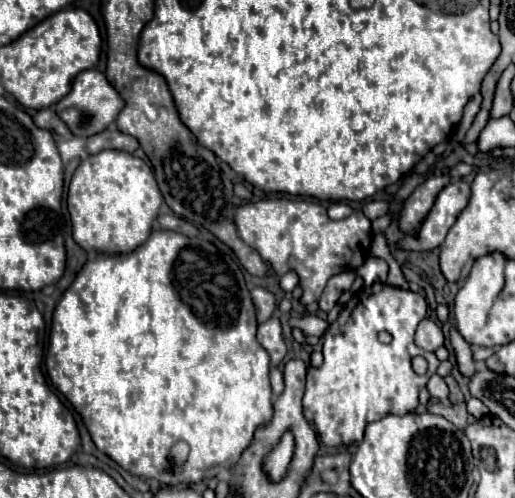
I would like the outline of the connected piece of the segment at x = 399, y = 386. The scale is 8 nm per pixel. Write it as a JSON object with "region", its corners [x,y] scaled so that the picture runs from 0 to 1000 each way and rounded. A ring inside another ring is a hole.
{"region":[[[730,566],[726,574],[703,578],[699,586],[691,586],[680,610],[664,622],[664,635],[637,655],[633,671],[625,675],[629,727],[621,739],[598,743],[594,791],[590,791],[590,835],[602,847],[610,847],[621,871],[621,884],[629,892],[676,896],[683,888],[699,888],[707,876],[707,859],[718,847],[718,827],[726,827],[726,843],[734,843],[750,835],[753,823],[788,823],[788,831],[808,823],[816,775],[827,775],[831,759],[847,747],[854,731],[843,707],[823,707],[804,691],[804,663],[812,647],[827,639],[827,627],[831,627],[831,610],[812,586]],[[742,663],[761,671],[757,691],[742,691],[734,683],[734,667]],[[808,711],[831,723],[831,747],[823,755],[812,755],[796,735],[796,719]]]}

